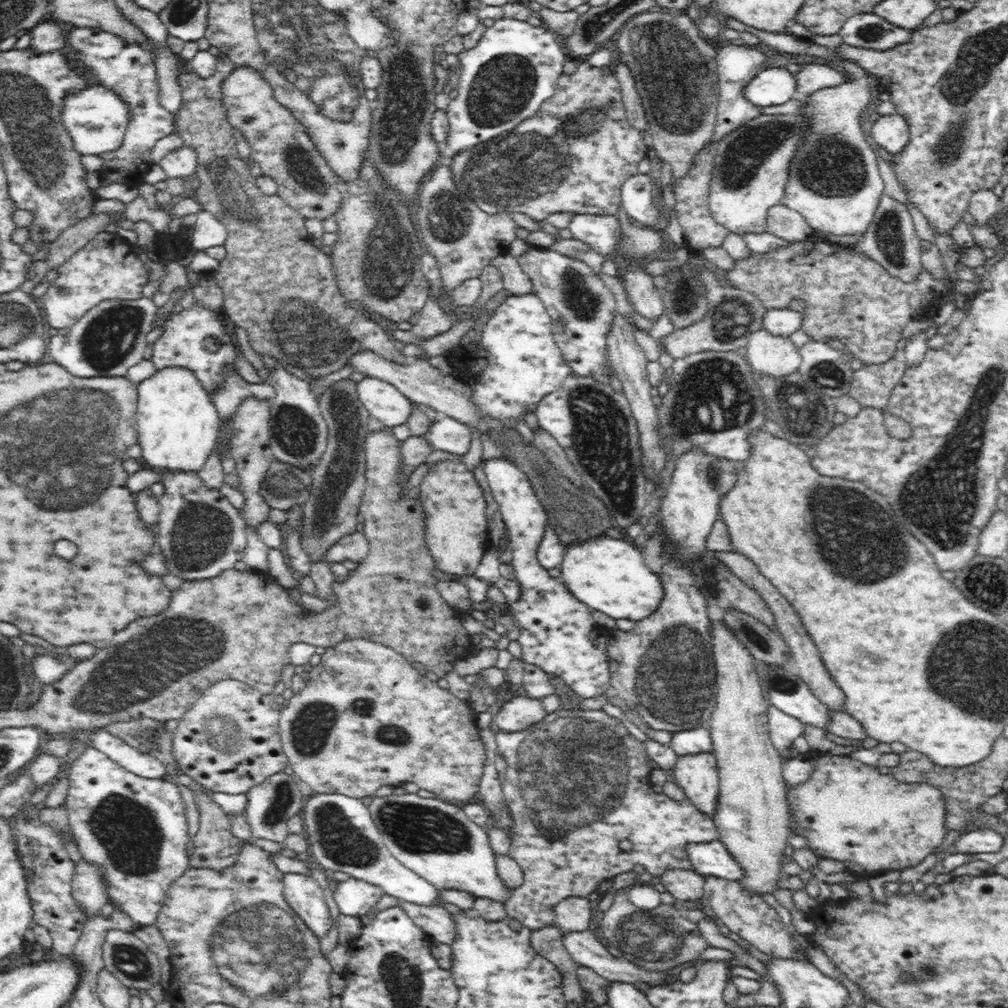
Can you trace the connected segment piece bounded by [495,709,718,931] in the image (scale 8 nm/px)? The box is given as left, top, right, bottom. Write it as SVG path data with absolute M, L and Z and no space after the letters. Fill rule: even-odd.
M557 710L551 714L546 714L545 718L528 728L528 730L520 730L520 732L502 732L495 729L495 741L497 744L498 752L505 758L507 762L506 775L502 779L502 792L504 793L504 801L506 801L506 807L508 807L508 813L510 817L514 819L512 824L512 834L510 834L511 846L509 850L509 856L522 868L523 880L520 886L515 887L510 892L510 898L503 903L506 913L509 918L517 918L522 922L523 926L529 927L532 931L548 927L553 924L555 920L555 906L565 898L570 896L587 897L592 892L595 892L597 886L604 881L612 879L617 874L622 872L630 872L634 870L634 866L640 865L646 869L654 877L660 877L666 870L680 869L691 870L691 864L687 861L687 854L683 852L683 847L688 846L690 842L712 842L718 840L718 831L712 817L709 814L704 814L701 810L694 806L690 799L687 797L678 802L668 798L664 793L654 793L654 804L646 804L646 814L618 814L616 818L612 820L606 820L606 822L598 822L598 820L604 820L606 814L610 814L616 806L620 806L620 802L624 798L640 798L640 796L646 796L652 792L652 783L650 781L650 772L652 768L647 764L646 756L644 756L644 748L641 742L637 741L627 729L624 724L612 716L608 716L606 712L601 710ZM620 840L630 840L632 842L632 849L628 852L623 851L618 847Z

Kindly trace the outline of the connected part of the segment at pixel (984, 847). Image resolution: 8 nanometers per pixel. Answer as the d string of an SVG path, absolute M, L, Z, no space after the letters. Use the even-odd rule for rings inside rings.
M978 828L960 835L954 842L956 854L997 853L1004 844L1000 833L988 828Z

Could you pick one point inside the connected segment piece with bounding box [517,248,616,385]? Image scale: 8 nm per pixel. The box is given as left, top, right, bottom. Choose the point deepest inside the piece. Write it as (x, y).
(581, 307)

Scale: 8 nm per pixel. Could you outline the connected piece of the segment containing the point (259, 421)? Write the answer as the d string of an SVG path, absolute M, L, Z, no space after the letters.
M252 395L242 400L232 417L231 455L234 458L240 491L244 495L242 515L245 523L256 530L261 522L269 520L269 512L272 510L264 495L260 493L268 467L275 460L269 447L270 416L270 400L262 400Z

